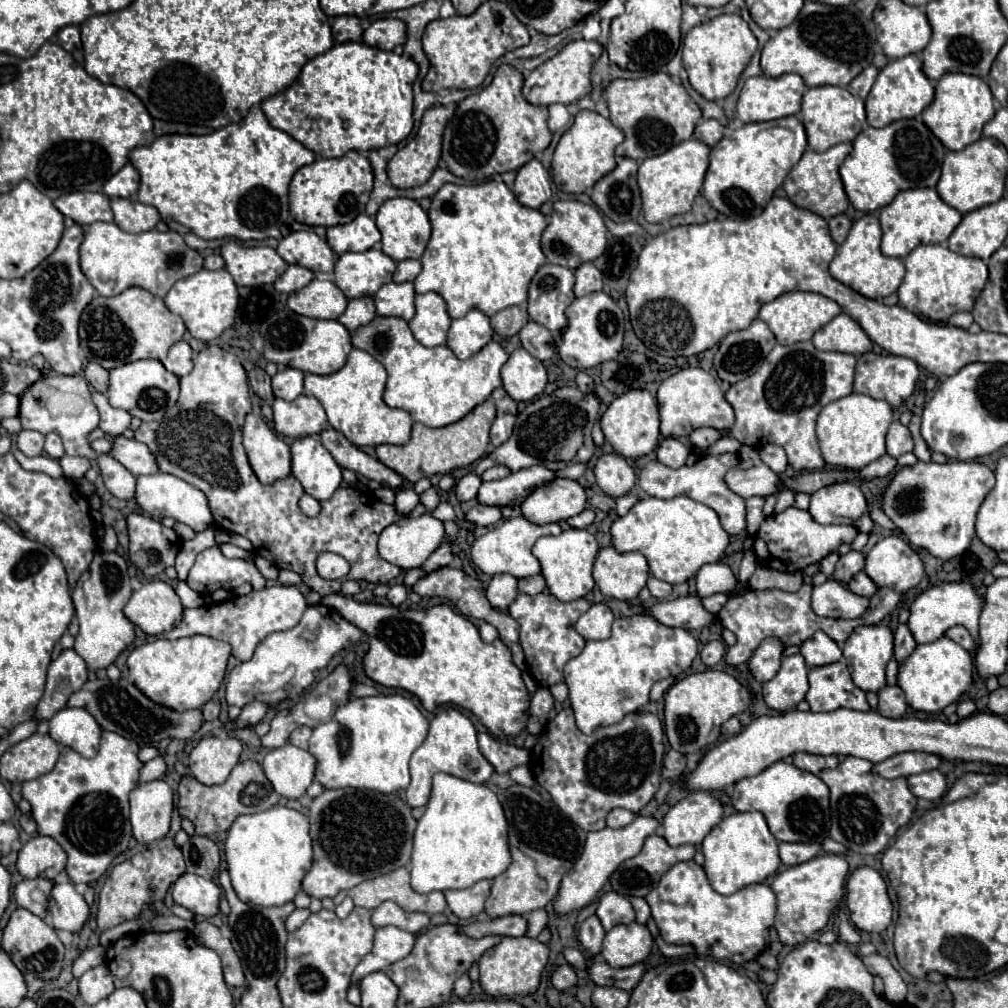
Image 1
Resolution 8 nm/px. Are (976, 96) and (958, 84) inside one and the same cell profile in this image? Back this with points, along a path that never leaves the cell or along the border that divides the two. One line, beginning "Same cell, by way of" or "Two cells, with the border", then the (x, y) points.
Same cell, by way of (969, 95), (966, 88)

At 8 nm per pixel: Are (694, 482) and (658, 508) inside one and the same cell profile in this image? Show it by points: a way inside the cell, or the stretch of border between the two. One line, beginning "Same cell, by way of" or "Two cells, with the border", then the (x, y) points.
Two cells, with the border (651, 497), (667, 500), (684, 495), (699, 501), (699, 503), (708, 505), (717, 512), (723, 529), (732, 538)

